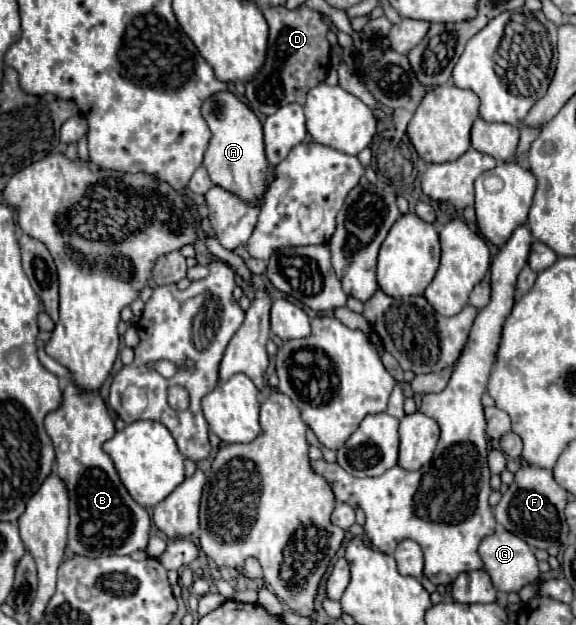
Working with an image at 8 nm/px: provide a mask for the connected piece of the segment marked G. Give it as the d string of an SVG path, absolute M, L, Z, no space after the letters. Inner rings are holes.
M498 528L492 536L486 536L478 548L484 568L492 578L492 584L498 592L520 592L522 586L534 582L540 576L538 570L538 560L532 554L532 550L526 546L526 542L522 542L516 534L510 534L504 528Z

